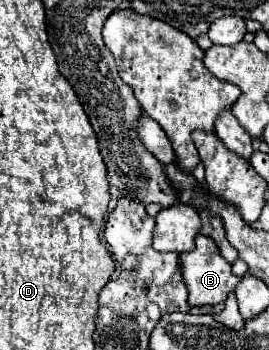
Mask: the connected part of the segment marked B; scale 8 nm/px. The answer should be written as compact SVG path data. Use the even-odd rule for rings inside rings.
M202 234L196 236L196 248L192 252L180 254L180 272L182 272L182 278L186 280L186 288L190 294L188 296L190 306L206 306L206 304L214 306L214 304L226 302L226 296L242 280L240 276L232 274L232 266L222 258L214 240L208 236L202 236Z

